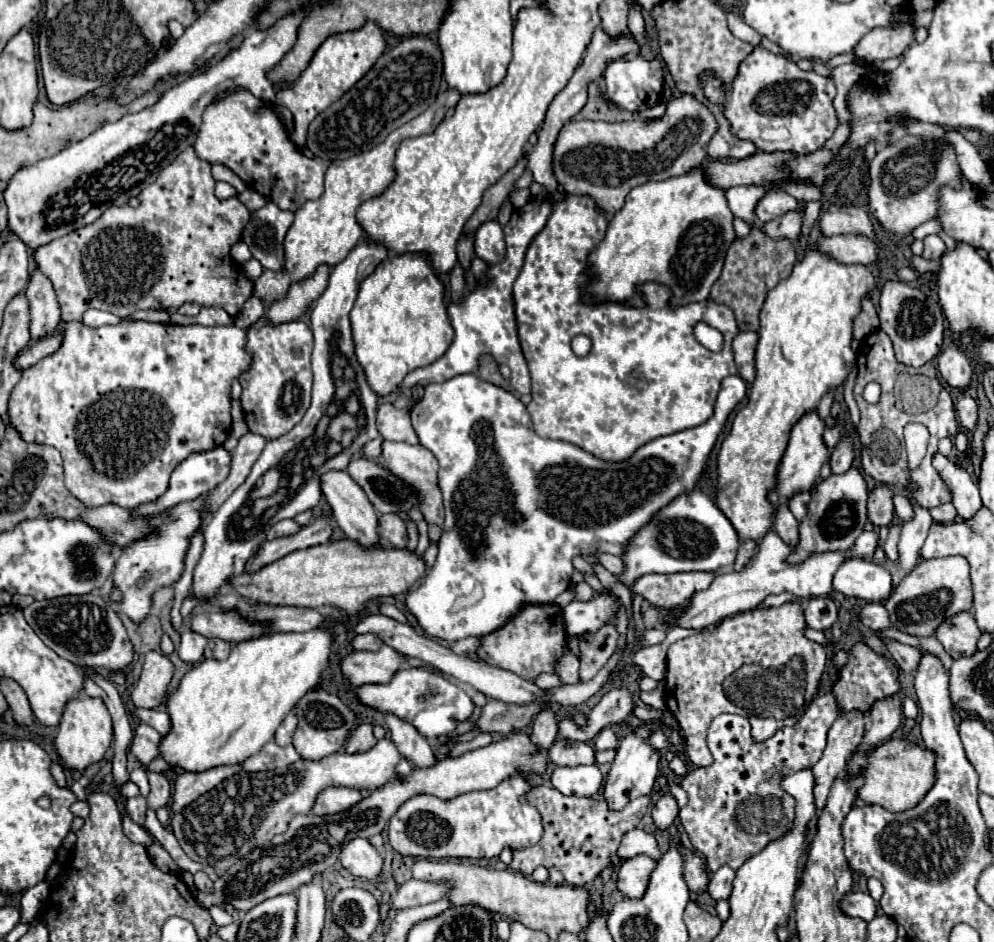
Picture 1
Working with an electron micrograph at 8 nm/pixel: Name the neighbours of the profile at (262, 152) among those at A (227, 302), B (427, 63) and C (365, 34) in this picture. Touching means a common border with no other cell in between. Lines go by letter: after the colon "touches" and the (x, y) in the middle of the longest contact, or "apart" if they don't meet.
A: touches (199, 157)
B: touches (323, 158)
C: touches (294, 142)

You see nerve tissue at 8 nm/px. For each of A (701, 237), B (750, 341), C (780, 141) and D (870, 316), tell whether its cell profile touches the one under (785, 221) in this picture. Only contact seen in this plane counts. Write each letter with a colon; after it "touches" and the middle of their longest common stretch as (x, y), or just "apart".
A: apart
B: apart
C: apart
D: apart

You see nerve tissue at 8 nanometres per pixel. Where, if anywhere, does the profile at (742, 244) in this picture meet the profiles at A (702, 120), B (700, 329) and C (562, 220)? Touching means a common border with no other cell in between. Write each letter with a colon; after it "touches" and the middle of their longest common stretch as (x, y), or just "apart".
A: apart
B: apart
C: touches (729, 309)

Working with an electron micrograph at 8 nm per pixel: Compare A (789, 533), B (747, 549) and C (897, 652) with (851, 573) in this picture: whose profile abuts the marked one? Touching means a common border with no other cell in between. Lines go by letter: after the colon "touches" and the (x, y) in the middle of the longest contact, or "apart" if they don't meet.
A: apart
B: apart
C: apart

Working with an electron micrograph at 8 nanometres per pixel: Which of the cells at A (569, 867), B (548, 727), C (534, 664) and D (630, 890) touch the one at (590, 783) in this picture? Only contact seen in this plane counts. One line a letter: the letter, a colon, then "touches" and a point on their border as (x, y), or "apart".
A: touches (573, 794)
B: apart
C: apart
D: apart

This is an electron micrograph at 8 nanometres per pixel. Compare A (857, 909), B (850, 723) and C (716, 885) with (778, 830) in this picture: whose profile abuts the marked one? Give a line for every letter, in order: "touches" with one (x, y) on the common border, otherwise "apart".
A: apart
B: touches (826, 740)
C: touches (724, 865)

